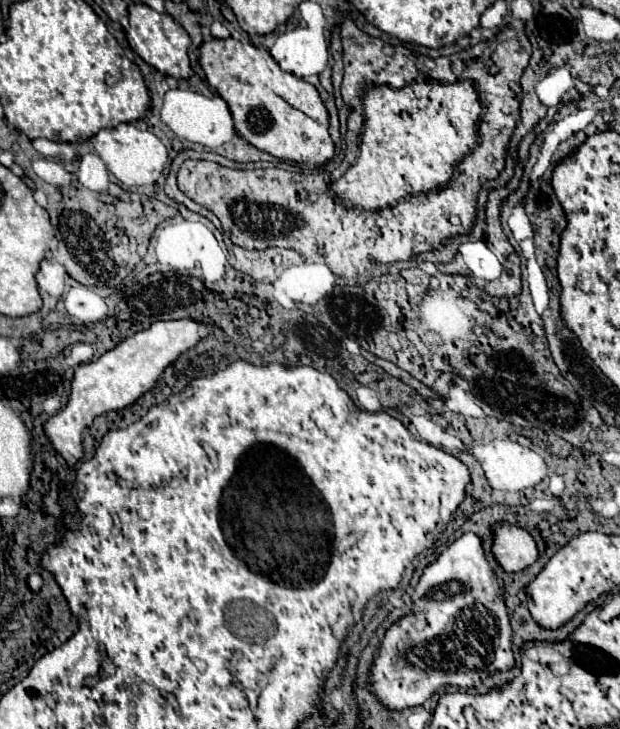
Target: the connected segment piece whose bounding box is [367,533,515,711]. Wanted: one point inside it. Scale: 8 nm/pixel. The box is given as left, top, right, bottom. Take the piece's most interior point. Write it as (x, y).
(459, 632)

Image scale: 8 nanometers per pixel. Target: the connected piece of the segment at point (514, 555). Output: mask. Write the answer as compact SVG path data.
M495 521L491 525L491 555L505 573L519 573L537 561L539 551L527 529L509 521Z

